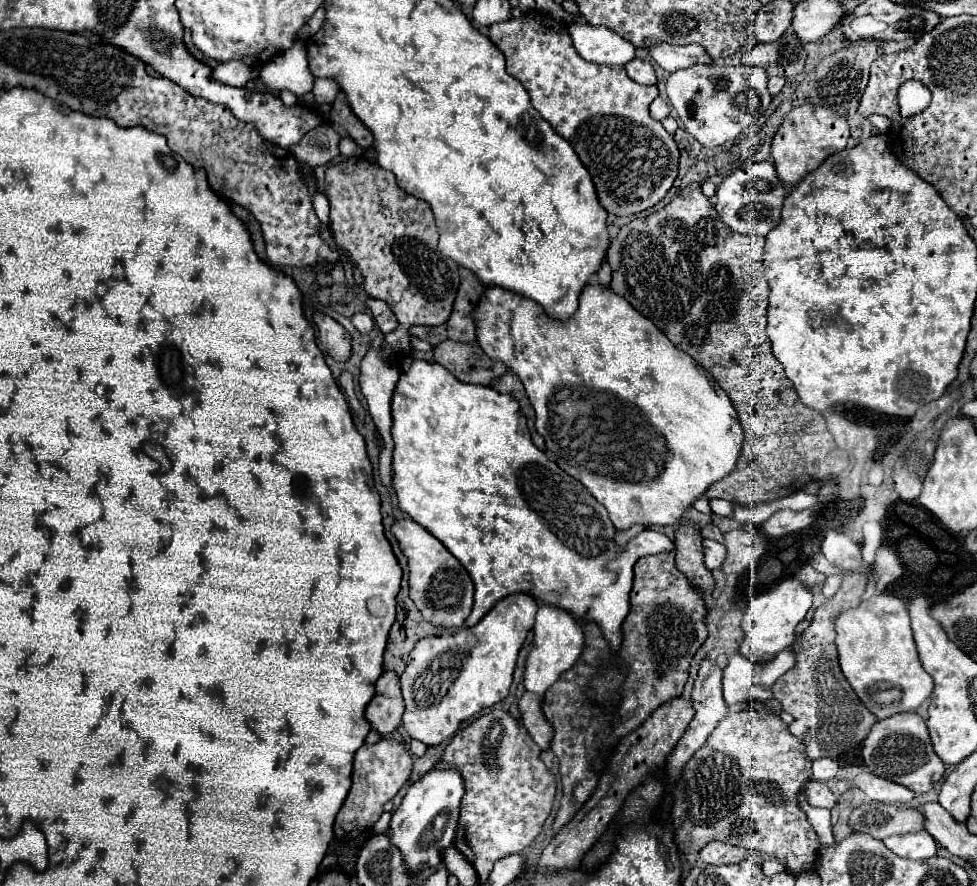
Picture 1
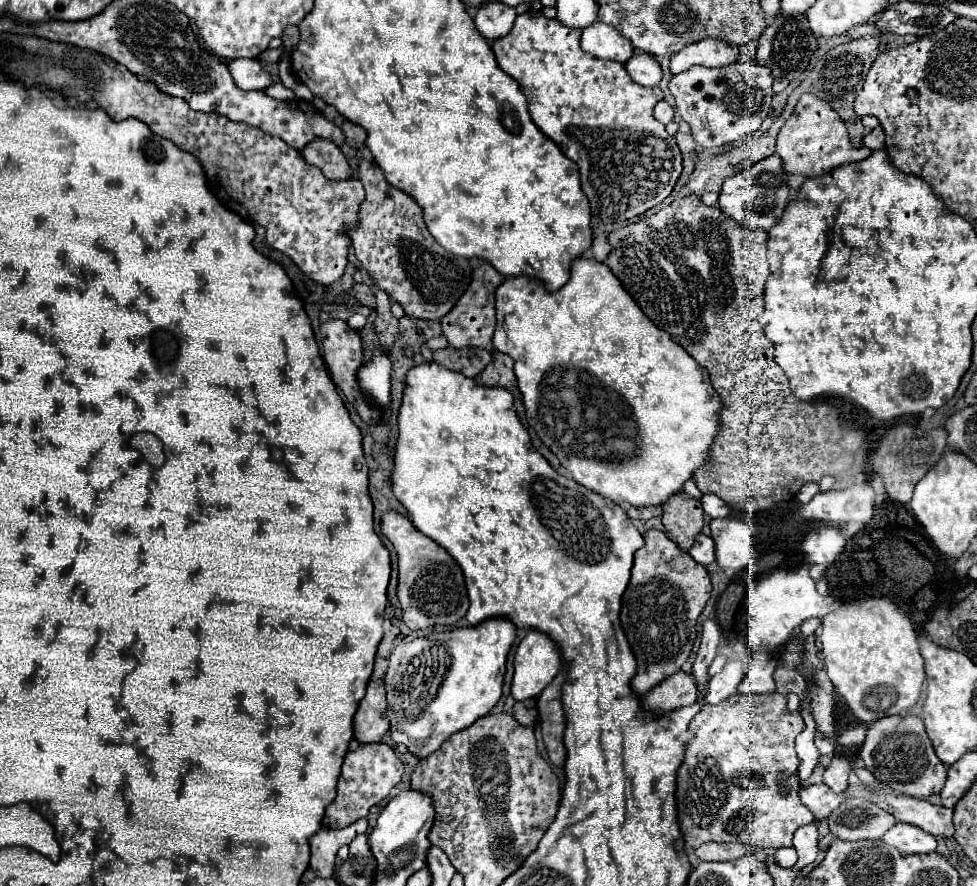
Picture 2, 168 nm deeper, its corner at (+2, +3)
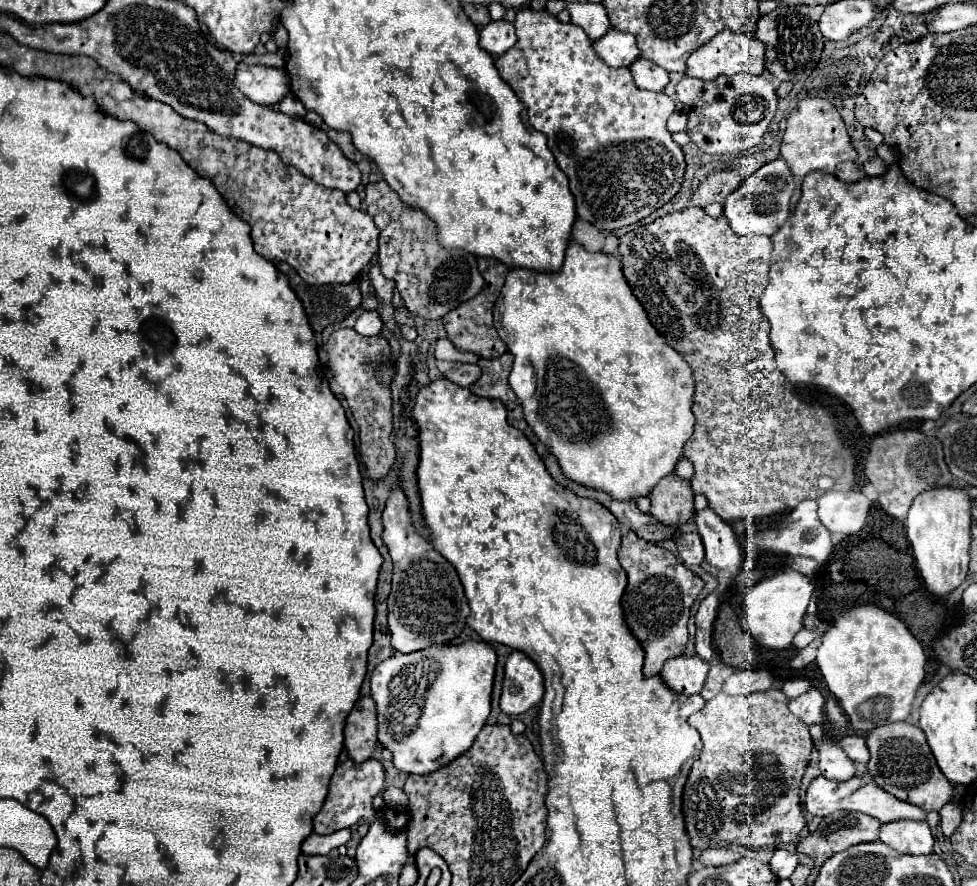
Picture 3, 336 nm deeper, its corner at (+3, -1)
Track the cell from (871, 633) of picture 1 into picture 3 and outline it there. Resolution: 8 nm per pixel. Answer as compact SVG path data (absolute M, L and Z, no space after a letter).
M858 606L848 612L844 612L832 628L822 636L822 644L818 646L816 664L826 680L828 690L840 700L840 706L844 708L846 716L850 718L850 724L858 732L870 732L876 726L884 726L888 722L898 722L898 716L902 712L902 720L910 716L912 700L916 696L916 688L924 680L924 664L926 656L920 646L920 642L910 634L906 624L898 620L896 616L888 614L882 608L876 606Z

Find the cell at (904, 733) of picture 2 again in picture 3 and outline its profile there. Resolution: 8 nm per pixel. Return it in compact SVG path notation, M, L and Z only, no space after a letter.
M908 722L878 726L876 730L868 732L866 746L872 756L868 762L868 772L872 774L874 782L888 794L916 804L926 812L938 812L954 796L954 786L940 772L930 746L926 744L926 736L918 726L912 726Z

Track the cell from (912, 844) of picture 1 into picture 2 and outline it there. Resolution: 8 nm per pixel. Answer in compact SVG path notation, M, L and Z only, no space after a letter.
M897 824L889 828L883 836L883 840L889 846L895 846L903 854L921 854L921 852L933 852L937 848L937 840L923 832L921 828L915 828L913 824Z

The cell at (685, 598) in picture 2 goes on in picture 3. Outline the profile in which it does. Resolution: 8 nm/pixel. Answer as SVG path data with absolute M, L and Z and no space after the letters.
M626 532L622 536L618 560L628 574L628 586L622 596L626 624L646 652L644 676L652 676L660 672L664 660L684 654L684 646L688 642L686 624L690 606L694 602L694 596L700 594L704 582L684 564L680 564L672 552L644 542L632 532Z

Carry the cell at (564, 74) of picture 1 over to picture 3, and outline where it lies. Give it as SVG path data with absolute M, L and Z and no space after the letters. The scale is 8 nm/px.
M524 8L516 14L516 34L518 34L518 42L506 52L502 54L500 58L496 58L496 68L502 76L502 80L516 92L516 96L524 102L526 110L528 110L528 116L530 116L530 124L540 130L542 134L546 134L548 138L548 148L552 150L554 158L556 158L556 164L558 168L568 176L570 180L570 190L574 194L574 200L576 200L576 214L582 218L582 220L588 220L590 224L594 224L596 228L600 230L616 230L616 228L624 228L624 226L630 226L646 216L650 216L654 210L658 210L660 206L664 206L678 190L680 190L680 184L682 184L682 176L684 176L684 170L686 170L686 162L684 162L684 154L680 150L680 146L672 140L672 134L668 132L666 128L666 122L670 118L670 114L674 112L674 102L664 94L664 92L650 92L650 90L640 90L636 88L634 80L632 80L632 74L628 68L610 68L606 66L604 62L600 62L600 58L596 56L594 48L592 48L592 42L590 38L584 34L584 30L580 30L580 26L576 24L564 24L560 22L556 16L552 16L550 12L546 10L530 10L530 8Z

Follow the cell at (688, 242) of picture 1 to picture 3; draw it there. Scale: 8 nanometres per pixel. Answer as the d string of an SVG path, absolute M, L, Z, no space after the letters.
M700 208L692 210L682 210L676 214L666 214L652 224L644 224L634 228L634 232L626 232L620 236L620 260L624 262L624 276L634 292L634 296L640 300L644 310L648 312L650 322L658 328L658 332L664 336L666 344L672 346L692 368L692 376L696 382L696 392L694 392L694 404L692 412L696 416L696 426L692 438L684 446L684 456L692 460L694 464L694 476L690 478L692 490L698 494L704 494L708 498L708 506L722 518L722 520L740 520L740 518L762 518L762 516L772 516L772 514L782 514L790 512L798 502L802 500L814 500L818 498L818 478L820 476L830 476L830 478L840 478L844 472L844 460L840 456L842 452L842 442L836 434L836 426L828 410L824 410L818 402L806 402L802 396L794 390L794 386L784 378L784 374L778 370L776 360L774 360L774 350L770 346L770 322L760 310L760 296L768 284L768 270L770 270L770 252L772 252L771 237L764 235L740 236L736 234L728 220L722 218L712 218L704 214Z

